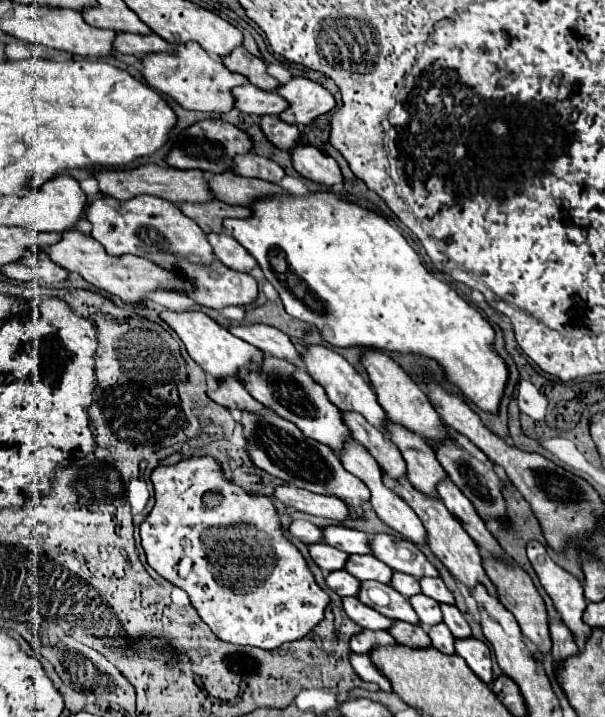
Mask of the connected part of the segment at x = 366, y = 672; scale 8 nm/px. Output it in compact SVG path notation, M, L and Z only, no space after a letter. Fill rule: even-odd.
M350 653L350 661L352 661L354 671L356 671L364 681L376 683L382 691L392 691L392 689L390 689L392 685L390 685L390 681L388 681L388 677L384 677L384 673L368 659L368 655Z

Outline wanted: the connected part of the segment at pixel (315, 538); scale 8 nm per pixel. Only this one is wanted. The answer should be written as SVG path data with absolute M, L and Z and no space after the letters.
M294 521L290 525L290 535L298 537L306 545L312 545L312 543L318 543L318 541L322 543L324 541L322 529L316 527L316 525L312 525L310 521Z

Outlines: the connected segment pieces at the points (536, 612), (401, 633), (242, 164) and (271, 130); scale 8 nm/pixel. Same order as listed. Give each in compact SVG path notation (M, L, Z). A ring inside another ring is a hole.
M484 559L482 563L484 563L484 569L498 591L500 603L516 617L522 633L536 645L536 649L546 655L552 647L550 633L548 633L548 615L546 615L544 599L540 597L538 589L534 587L532 579L528 577L528 573L516 561L514 563L500 563L500 559Z
M396 621L394 627L388 633L394 635L394 639L400 645L406 645L406 647L412 647L412 649L426 649L426 647L432 645L432 641L428 639L426 631L420 625L410 625L410 623Z
M248 153L248 155L236 155L236 163L234 163L234 173L244 175L244 177L258 177L270 183L278 183L284 177L284 171L280 165L276 165L274 161L260 157L256 153Z
M262 115L260 117L260 129L264 131L266 139L270 139L270 143L276 145L278 149L290 151L298 143L298 127L288 125L278 117Z

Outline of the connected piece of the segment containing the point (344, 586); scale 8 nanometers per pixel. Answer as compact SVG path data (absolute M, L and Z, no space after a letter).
M332 571L326 577L326 585L340 597L356 597L360 591L360 581L348 571Z

